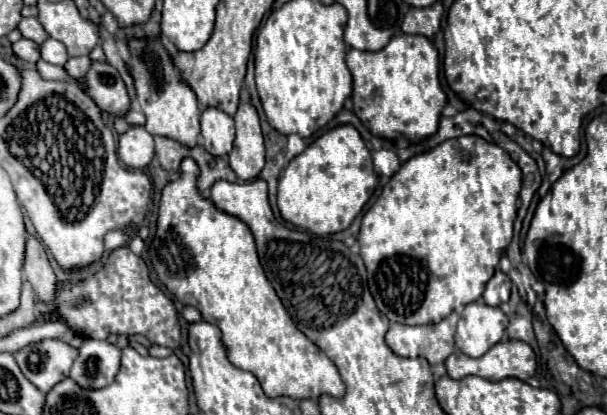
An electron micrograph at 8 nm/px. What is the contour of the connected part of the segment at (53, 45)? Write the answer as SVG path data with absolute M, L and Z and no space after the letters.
M48 37L42 45L40 45L40 53L42 53L42 59L48 61L48 63L54 63L54 65L66 65L68 61L68 53L66 53L66 47L64 43Z

